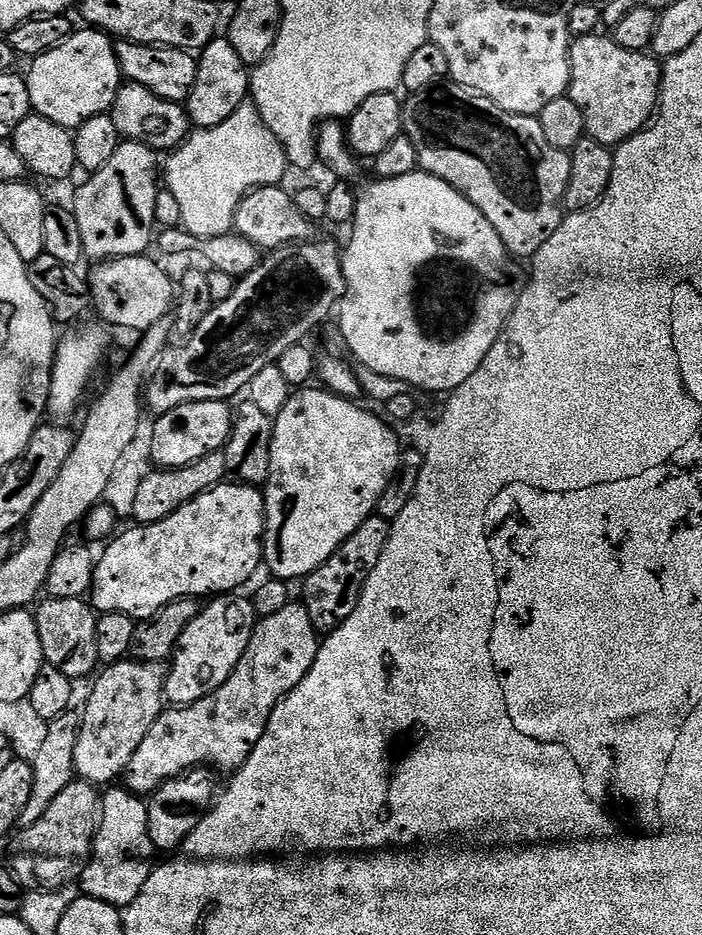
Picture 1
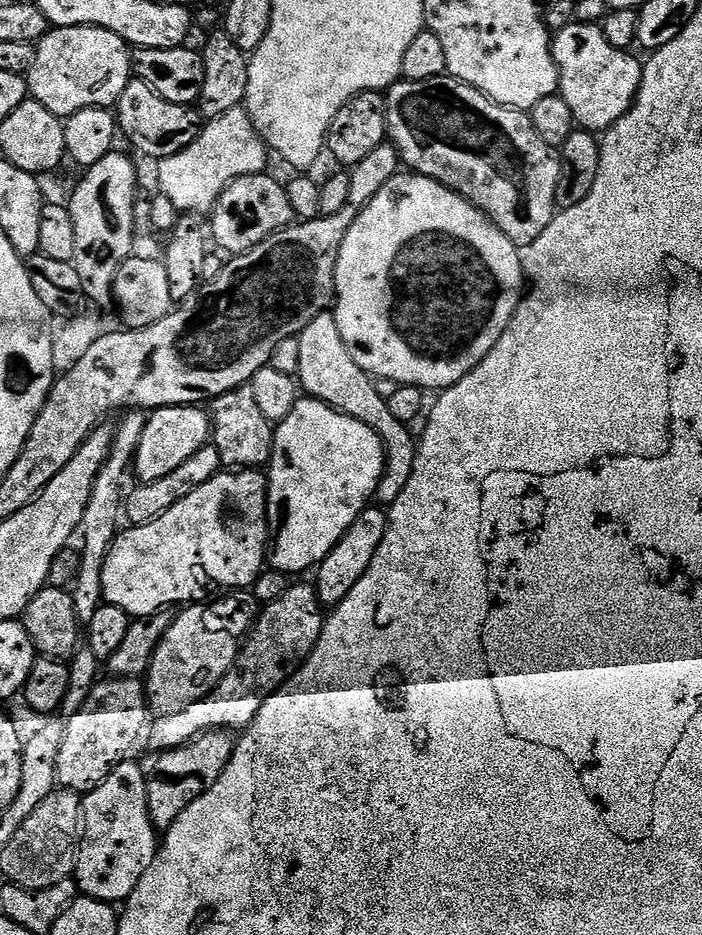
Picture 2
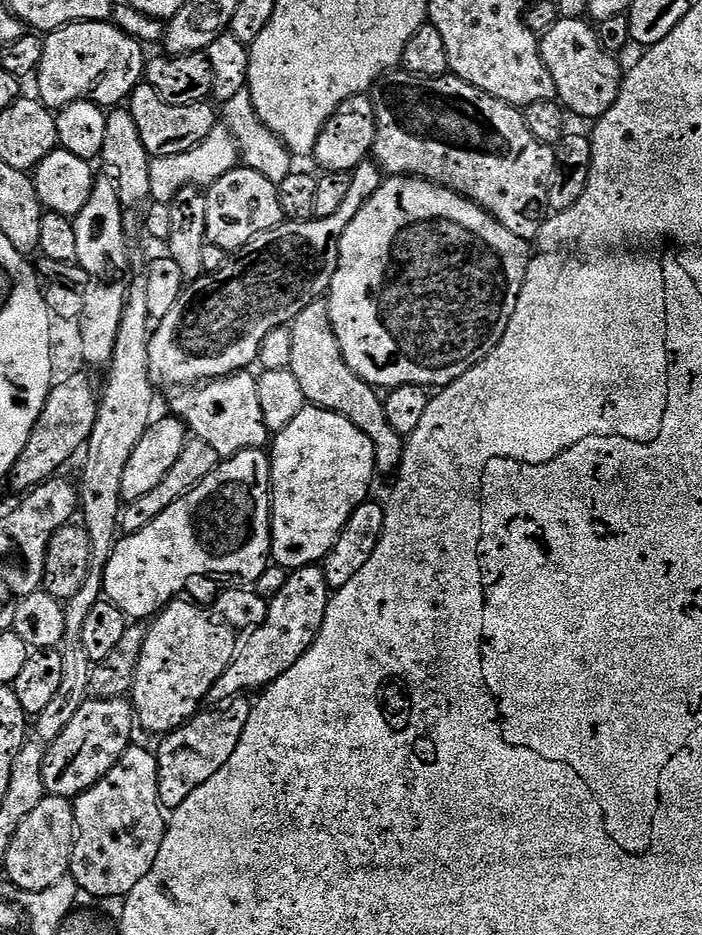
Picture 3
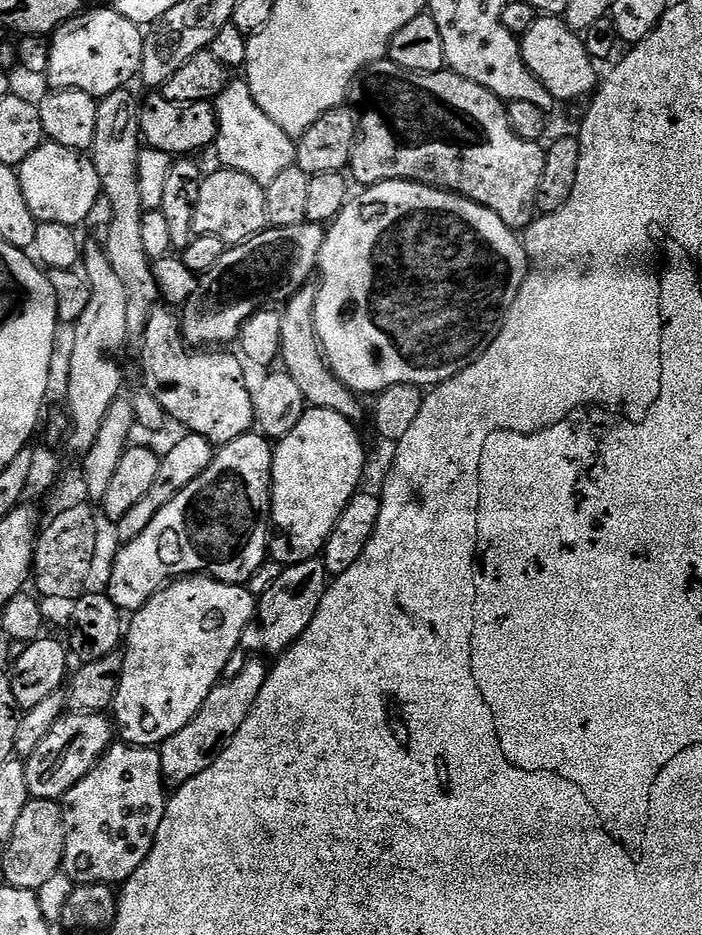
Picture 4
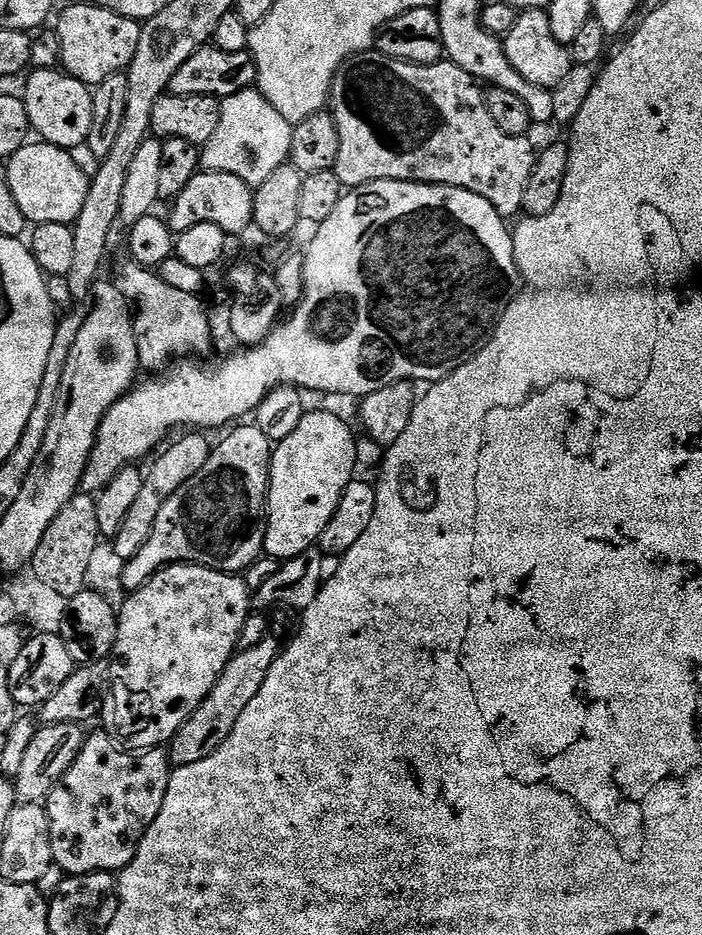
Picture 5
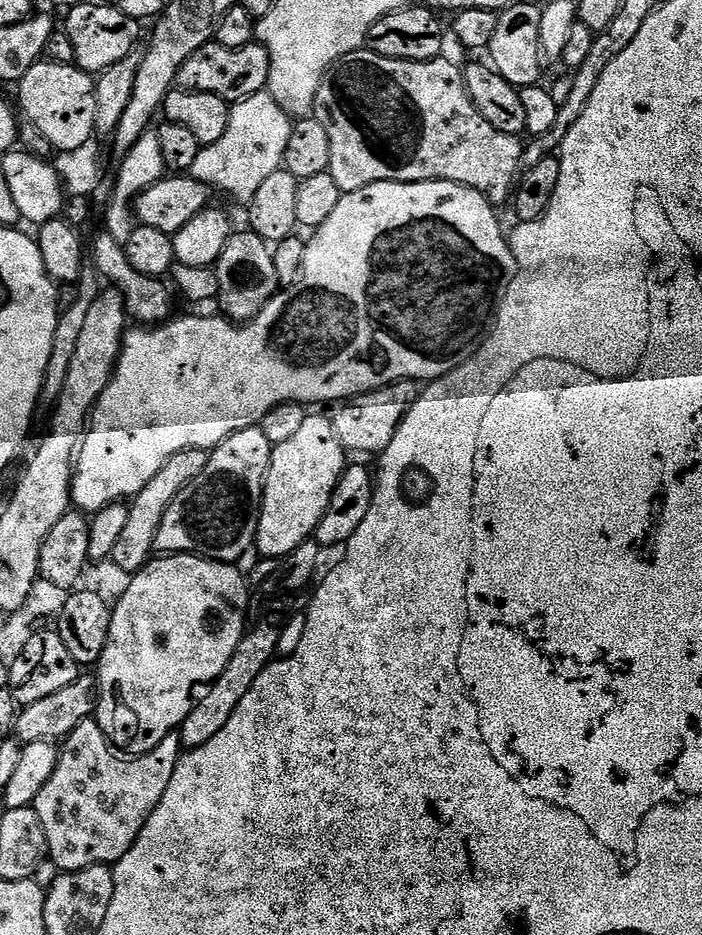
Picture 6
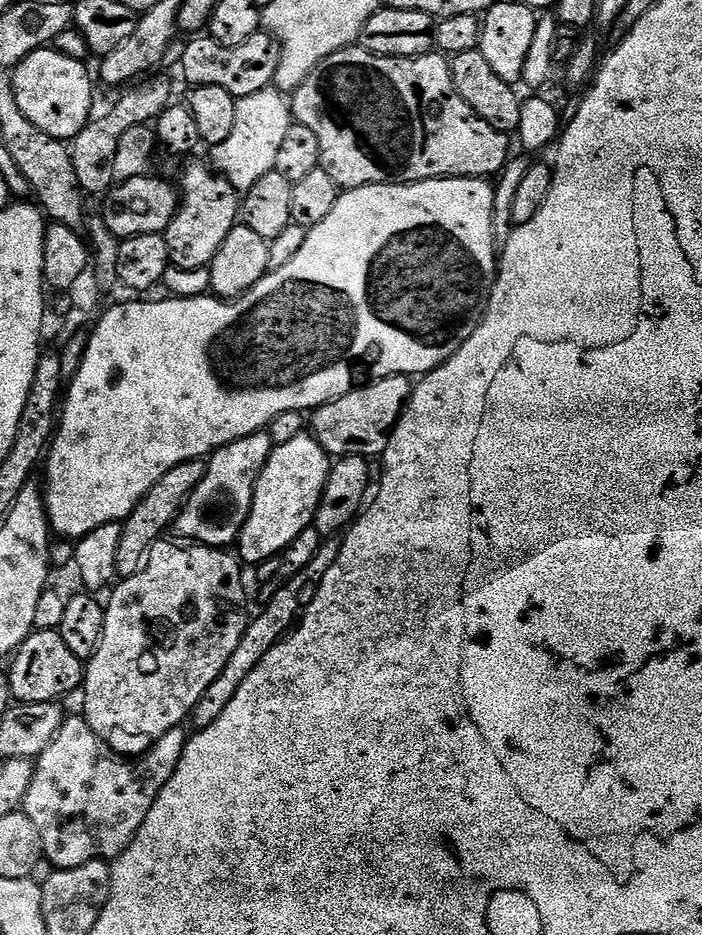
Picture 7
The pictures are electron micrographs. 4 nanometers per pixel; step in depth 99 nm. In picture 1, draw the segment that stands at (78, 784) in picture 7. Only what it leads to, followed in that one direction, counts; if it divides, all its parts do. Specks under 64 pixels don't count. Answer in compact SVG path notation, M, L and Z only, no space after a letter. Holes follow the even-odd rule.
M127 786L109 787L100 797L100 829L97 830L92 843L92 857L89 858L78 881L81 893L90 899L110 903L119 910L127 908L130 902L134 902L134 898L138 898L142 886L146 886L146 878L150 878L154 867L152 856L154 857L154 849L150 842L148 806L145 797L131 792Z

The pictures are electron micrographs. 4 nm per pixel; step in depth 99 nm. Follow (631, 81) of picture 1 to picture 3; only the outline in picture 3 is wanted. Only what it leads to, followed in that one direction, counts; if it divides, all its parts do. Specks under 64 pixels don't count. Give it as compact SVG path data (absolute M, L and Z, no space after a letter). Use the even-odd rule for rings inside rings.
M561 19L543 32L539 42L542 62L546 70L550 70L550 78L554 78L559 103L571 115L573 112L576 116L585 116L588 122L595 122L610 110L610 106L614 106L620 93L622 67L616 61L619 59L604 49L596 37L596 28L587 19Z

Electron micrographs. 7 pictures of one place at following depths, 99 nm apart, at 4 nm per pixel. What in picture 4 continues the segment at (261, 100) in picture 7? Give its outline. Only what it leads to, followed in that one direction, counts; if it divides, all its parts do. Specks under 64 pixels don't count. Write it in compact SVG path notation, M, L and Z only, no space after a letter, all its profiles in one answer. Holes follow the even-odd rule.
M231 79L214 101L219 122L214 152L217 152L223 167L249 174L250 178L266 186L278 178L283 170L295 165L295 139L263 113L250 93L248 82L239 79Z

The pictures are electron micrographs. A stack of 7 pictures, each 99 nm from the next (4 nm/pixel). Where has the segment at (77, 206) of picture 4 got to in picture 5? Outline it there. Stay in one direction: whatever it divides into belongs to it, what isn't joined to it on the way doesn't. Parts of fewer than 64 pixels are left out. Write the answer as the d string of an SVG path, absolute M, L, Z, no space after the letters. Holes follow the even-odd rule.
M40 140L25 144L22 150L9 157L5 172L10 182L10 192L31 225L50 222L73 225L76 222L91 188L91 179L73 156L69 149Z

